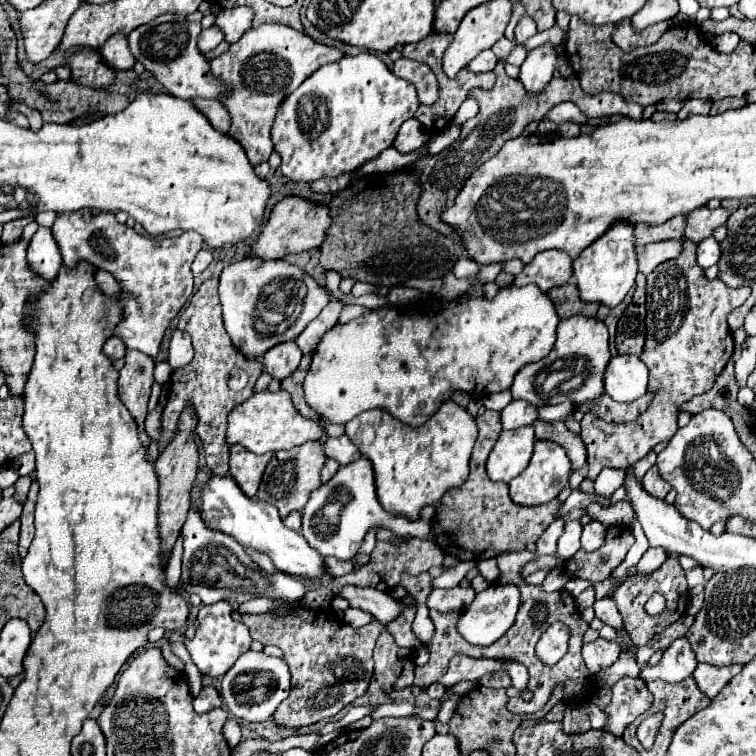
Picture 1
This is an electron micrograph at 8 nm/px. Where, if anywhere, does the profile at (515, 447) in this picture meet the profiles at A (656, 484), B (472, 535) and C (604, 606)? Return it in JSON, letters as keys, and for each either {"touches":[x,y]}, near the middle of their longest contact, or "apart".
{"A":"apart","B":{"touches":[487,459]},"C":"apart"}

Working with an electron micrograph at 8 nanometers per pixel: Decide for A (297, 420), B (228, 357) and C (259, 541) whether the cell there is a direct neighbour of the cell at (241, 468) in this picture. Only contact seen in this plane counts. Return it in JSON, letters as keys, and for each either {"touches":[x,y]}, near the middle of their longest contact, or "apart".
{"A":{"touches":[250,450]},"B":{"touches":[228,460]},"C":{"touches":[240,488]}}

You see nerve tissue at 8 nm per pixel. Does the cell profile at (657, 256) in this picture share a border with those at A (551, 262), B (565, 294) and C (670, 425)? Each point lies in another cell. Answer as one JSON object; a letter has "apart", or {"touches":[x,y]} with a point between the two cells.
{"A":"apart","B":"apart","C":{"touches":[668,259]}}

